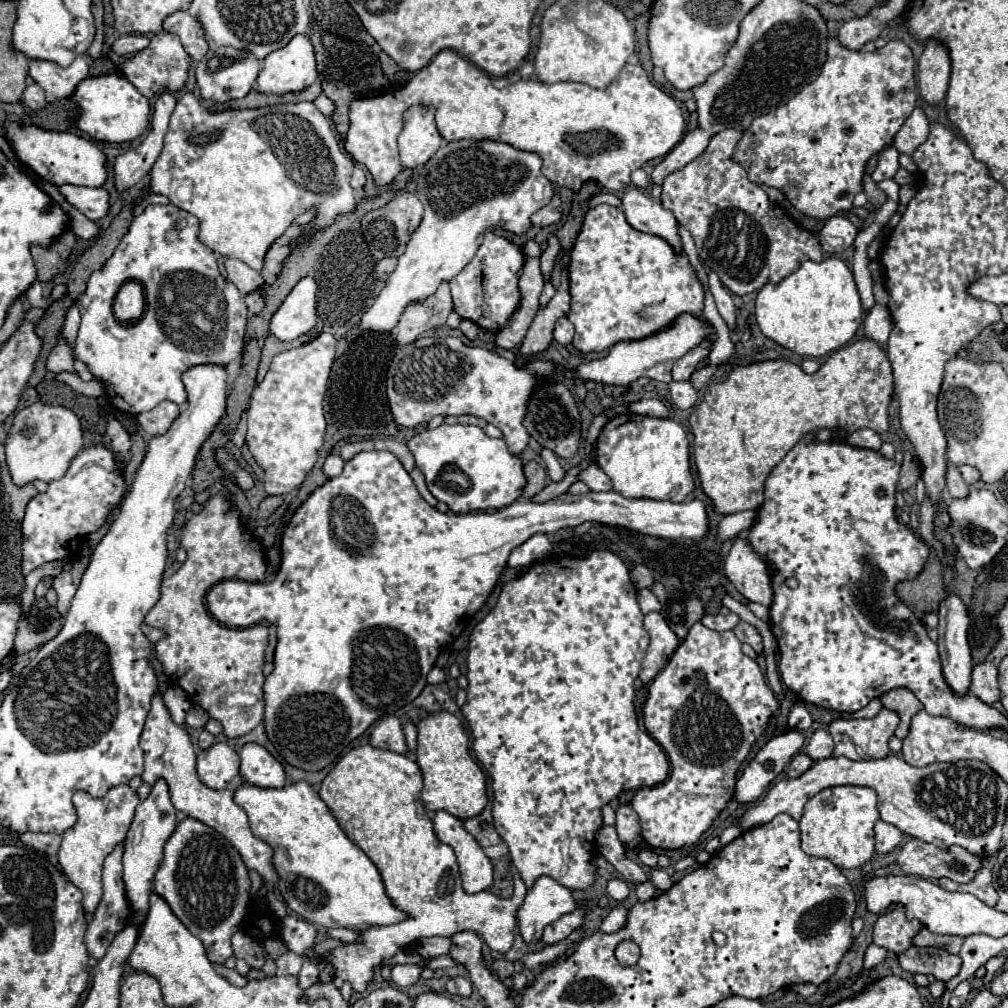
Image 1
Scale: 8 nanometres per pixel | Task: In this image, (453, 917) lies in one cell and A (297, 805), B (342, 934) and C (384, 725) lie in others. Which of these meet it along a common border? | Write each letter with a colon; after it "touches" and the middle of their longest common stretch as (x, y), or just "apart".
A: touches (370, 861)
B: touches (352, 941)
C: touches (386, 749)

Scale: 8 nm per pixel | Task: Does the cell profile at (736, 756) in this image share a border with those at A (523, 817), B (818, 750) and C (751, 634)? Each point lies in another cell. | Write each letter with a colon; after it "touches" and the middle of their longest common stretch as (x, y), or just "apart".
A: touches (666, 757)
B: apart
C: touches (736, 636)

